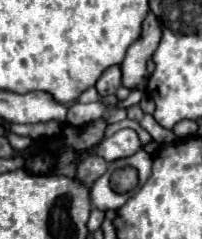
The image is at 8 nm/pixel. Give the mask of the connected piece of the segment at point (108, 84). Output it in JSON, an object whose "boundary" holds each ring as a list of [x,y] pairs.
{"boundary":[[[111,66],[103,72],[103,76],[99,78],[99,82],[95,84],[97,92],[101,98],[107,98],[111,94],[115,94],[115,90],[121,86],[121,68],[119,66]]]}

